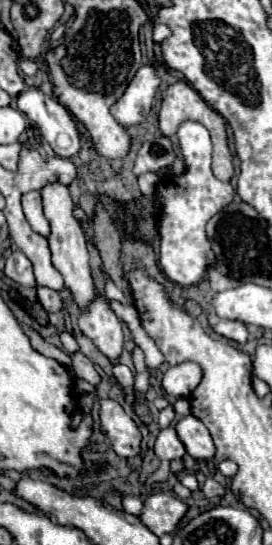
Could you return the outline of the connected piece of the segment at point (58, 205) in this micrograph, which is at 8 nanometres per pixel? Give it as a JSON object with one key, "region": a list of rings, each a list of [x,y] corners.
{"region":[[[58,182],[48,184],[48,186],[42,188],[42,200],[44,200],[44,214],[46,214],[46,218],[50,220],[50,226],[52,226],[52,234],[48,238],[50,250],[52,250],[52,264],[62,274],[64,284],[70,290],[78,308],[82,312],[86,312],[88,304],[98,296],[98,290],[96,290],[96,282],[94,282],[92,270],[90,270],[90,258],[88,258],[88,250],[86,250],[84,232],[72,216],[72,204],[74,202],[72,202],[70,190],[68,190],[68,186],[58,184]]]}

